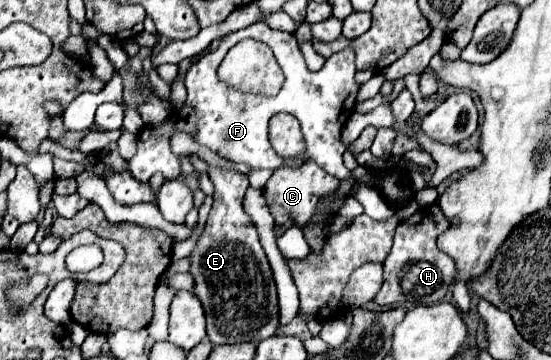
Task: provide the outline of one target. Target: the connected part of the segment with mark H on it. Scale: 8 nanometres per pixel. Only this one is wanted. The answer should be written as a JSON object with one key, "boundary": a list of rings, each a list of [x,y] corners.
{"boundary":[[[437,204],[419,208],[411,218],[403,220],[395,232],[393,248],[385,258],[385,282],[375,296],[377,304],[415,302],[415,304],[437,304],[445,298],[455,280],[455,262],[449,254],[439,250],[437,238],[447,230],[447,218]]]}

